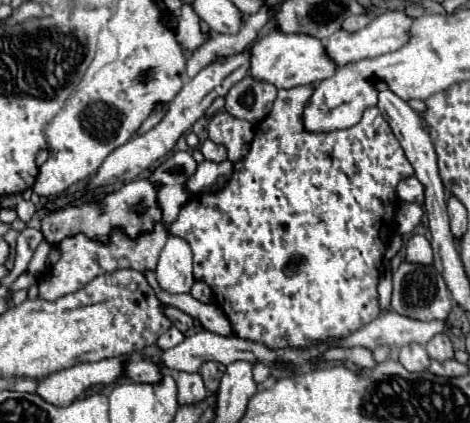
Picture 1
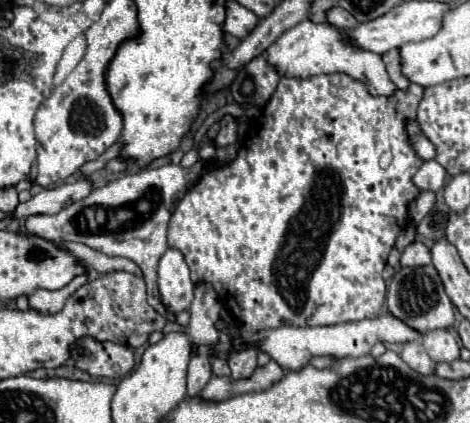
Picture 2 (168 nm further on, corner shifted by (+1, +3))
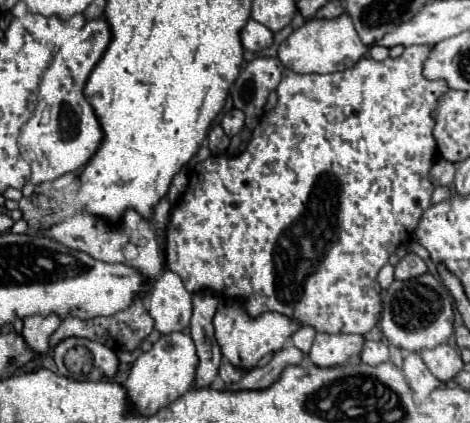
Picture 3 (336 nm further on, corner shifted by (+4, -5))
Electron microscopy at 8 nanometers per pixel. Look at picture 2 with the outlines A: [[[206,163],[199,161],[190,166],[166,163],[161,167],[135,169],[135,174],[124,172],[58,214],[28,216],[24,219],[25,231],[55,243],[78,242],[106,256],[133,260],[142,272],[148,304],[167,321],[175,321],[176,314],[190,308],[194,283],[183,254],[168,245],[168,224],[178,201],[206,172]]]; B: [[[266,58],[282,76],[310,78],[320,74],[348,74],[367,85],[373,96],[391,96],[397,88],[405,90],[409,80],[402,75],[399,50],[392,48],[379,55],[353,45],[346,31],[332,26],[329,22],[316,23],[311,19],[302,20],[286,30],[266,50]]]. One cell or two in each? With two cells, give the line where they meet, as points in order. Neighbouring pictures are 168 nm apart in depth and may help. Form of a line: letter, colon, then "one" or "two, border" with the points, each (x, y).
A: two, border (169, 246), (158, 259), (157, 288), (160, 302), (174, 315)
B: two, border (381, 55), (380, 58), (388, 77), (397, 87)

